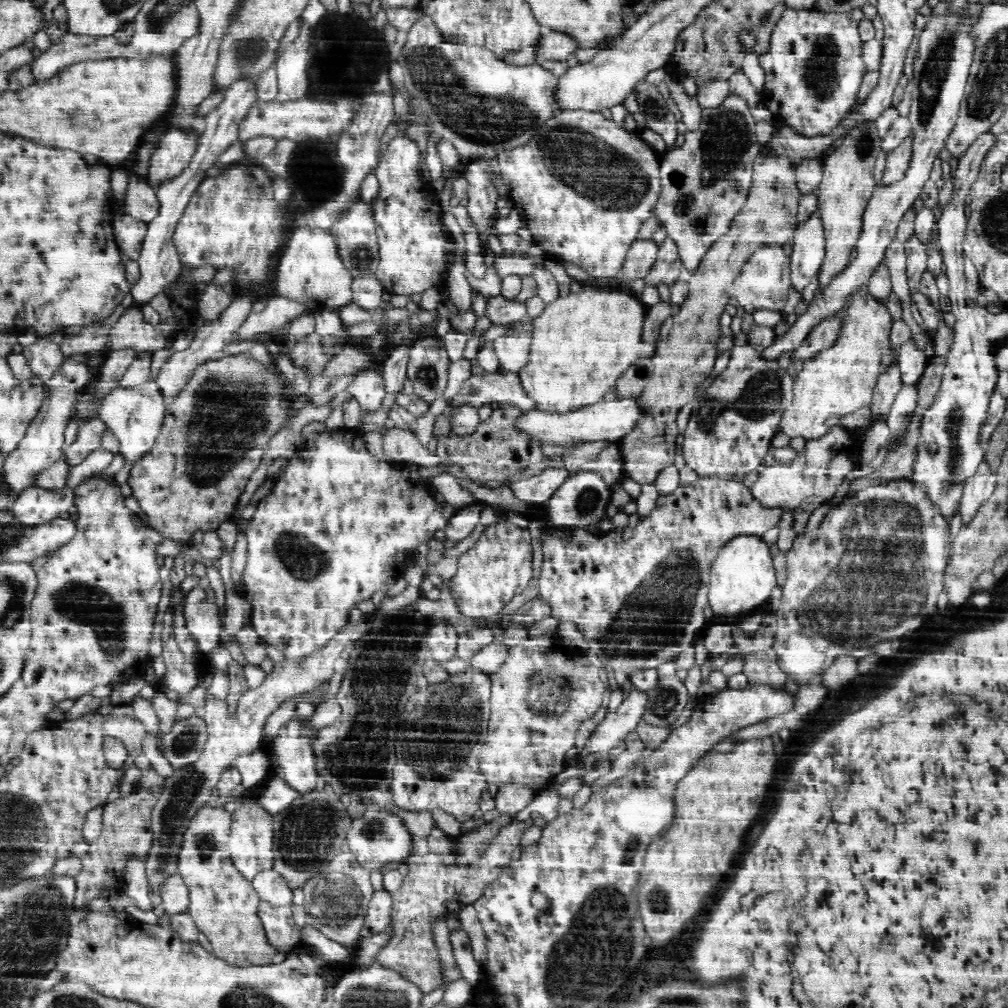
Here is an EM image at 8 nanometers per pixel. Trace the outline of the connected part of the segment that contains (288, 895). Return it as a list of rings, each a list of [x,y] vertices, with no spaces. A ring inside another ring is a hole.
[[[274,869],[258,871],[250,881],[261,902],[275,907],[292,902],[292,889]]]

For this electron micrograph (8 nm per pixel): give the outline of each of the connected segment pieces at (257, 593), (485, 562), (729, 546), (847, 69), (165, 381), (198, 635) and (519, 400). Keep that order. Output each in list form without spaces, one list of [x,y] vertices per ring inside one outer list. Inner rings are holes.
[[[345,426],[339,430],[324,430],[323,435],[318,435],[314,440],[303,441],[301,447],[294,452],[294,456],[286,459],[286,466],[282,468],[282,472],[273,477],[268,492],[258,500],[254,518],[245,532],[248,544],[241,582],[243,599],[252,606],[250,626],[256,630],[259,637],[272,644],[281,653],[281,659],[285,663],[302,665],[316,653],[316,650],[325,648],[334,634],[338,636],[340,630],[350,623],[350,612],[354,608],[358,609],[358,604],[370,599],[375,592],[384,590],[392,580],[402,581],[418,546],[432,539],[436,530],[445,528],[454,508],[450,505],[440,506],[430,494],[432,494],[430,485],[415,469],[408,468],[404,463],[390,463],[384,458],[371,454],[366,449],[364,438],[357,428]]]
[[[509,521],[487,527],[474,547],[459,556],[456,575],[450,581],[452,598],[458,612],[470,618],[474,624],[482,618],[502,614],[504,607],[523,592],[533,577],[532,552],[534,546],[528,529],[520,528]]]
[[[739,532],[725,542],[709,571],[708,600],[714,614],[738,614],[740,617],[750,614],[768,603],[772,590],[777,586],[770,546],[762,535],[753,532]]]
[[[787,7],[785,11],[780,14],[780,18],[776,20],[776,24],[770,28],[768,34],[768,42],[766,42],[766,50],[762,54],[758,54],[758,66],[764,72],[764,87],[762,105],[765,106],[772,115],[774,121],[778,126],[790,126],[799,132],[800,135],[813,138],[813,137],[828,137],[841,122],[841,118],[849,112],[850,108],[855,104],[858,89],[863,81],[863,76],[866,73],[865,63],[860,56],[861,49],[861,36],[857,29],[856,20],[852,17],[852,13],[824,11],[820,8],[800,8],[800,7]]]
[[[235,296],[234,302],[230,304],[228,310],[225,310],[224,316],[220,320],[214,320],[214,322],[205,321],[204,325],[200,326],[195,332],[194,340],[186,350],[170,354],[167,361],[159,369],[159,384],[162,391],[164,391],[164,395],[176,396],[186,387],[199,366],[215,358],[226,346],[240,346],[242,344],[240,326],[244,324],[244,320],[250,314],[253,302],[254,300],[249,300],[247,296]]]
[[[206,599],[198,604],[185,604],[186,619],[197,652],[212,653],[222,640],[222,610],[216,602]]]
[[[495,372],[485,373],[482,377],[470,376],[457,394],[450,414],[459,404],[468,402],[476,407],[496,402],[516,404],[527,413],[530,410],[541,410],[540,403],[530,397],[522,377],[512,372],[506,372],[506,376],[498,376]]]

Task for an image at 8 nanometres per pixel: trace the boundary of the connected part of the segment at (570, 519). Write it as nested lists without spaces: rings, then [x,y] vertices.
[[[580,470],[572,477],[567,477],[554,496],[545,504],[544,520],[550,525],[568,525],[583,527],[587,524],[600,523],[608,516],[608,506],[611,506],[612,485],[606,483],[600,472]]]

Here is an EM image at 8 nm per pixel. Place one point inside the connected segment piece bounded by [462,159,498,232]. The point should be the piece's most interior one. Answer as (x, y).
(482, 197)

